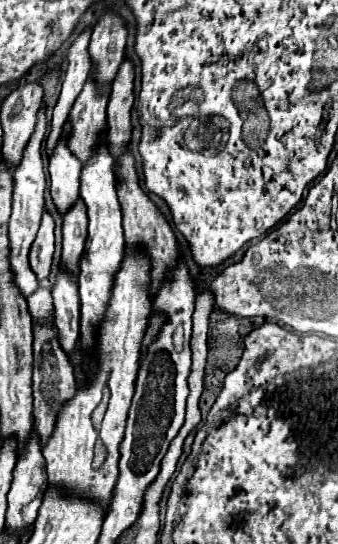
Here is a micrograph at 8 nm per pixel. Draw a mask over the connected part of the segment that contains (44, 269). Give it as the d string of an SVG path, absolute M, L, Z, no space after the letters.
M44 212L38 236L30 248L30 266L38 276L38 280L50 274L52 254L54 254L54 220L50 212Z

